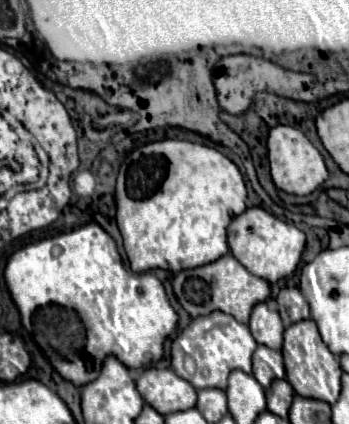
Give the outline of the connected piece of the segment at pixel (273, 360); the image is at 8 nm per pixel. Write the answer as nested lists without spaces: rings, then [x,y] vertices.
[[[258,346],[254,352],[254,378],[264,386],[270,388],[270,384],[278,378],[284,378],[284,362],[282,352],[270,350],[266,346]]]

